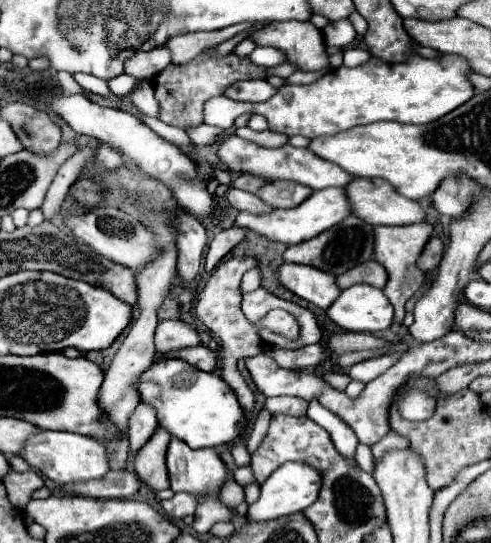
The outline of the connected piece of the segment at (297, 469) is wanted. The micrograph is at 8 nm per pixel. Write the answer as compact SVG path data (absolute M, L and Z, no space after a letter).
M297 461L283 463L261 485L261 497L253 505L249 505L247 517L251 521L269 521L269 519L277 519L283 515L299 513L317 499L319 489L321 489L321 473L315 467L311 467L307 463L297 463Z

